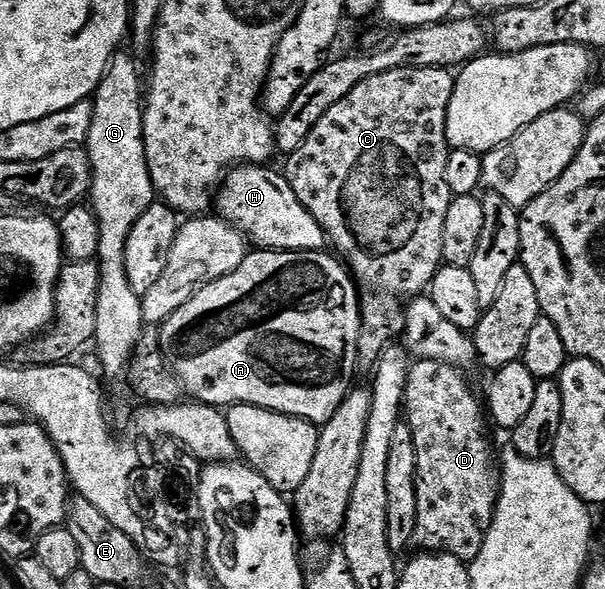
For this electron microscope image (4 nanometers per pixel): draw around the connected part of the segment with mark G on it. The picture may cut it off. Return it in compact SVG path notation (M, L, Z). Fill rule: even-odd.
M125 50L113 53L109 69L103 74L91 99L91 130L83 147L89 153L93 171L93 185L89 188L87 200L99 222L99 248L95 261L99 270L95 345L102 370L109 376L124 377L146 327L141 297L131 290L131 282L127 282L127 234L131 234L131 226L143 218L143 210L155 203L143 138L143 72L137 69L136 62Z

